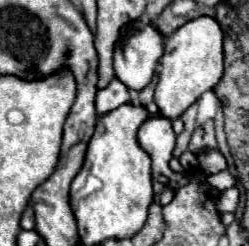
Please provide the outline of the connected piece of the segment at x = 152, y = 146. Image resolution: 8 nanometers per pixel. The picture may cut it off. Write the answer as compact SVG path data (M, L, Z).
M151 116L143 122L143 126L137 132L139 144L153 160L153 172L163 174L165 168L169 168L169 160L173 156L175 148L175 132L169 118L163 116Z

